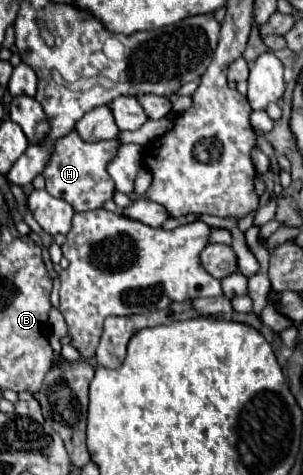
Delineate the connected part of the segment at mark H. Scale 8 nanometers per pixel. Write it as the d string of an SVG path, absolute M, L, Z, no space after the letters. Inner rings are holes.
M71 131L69 135L55 143L51 163L43 171L43 177L47 181L47 193L59 199L67 199L67 203L71 203L75 211L99 209L107 199L113 197L115 191L115 183L111 183L111 177L107 175L107 163L115 157L117 149L119 149L117 139L87 143L75 131Z

